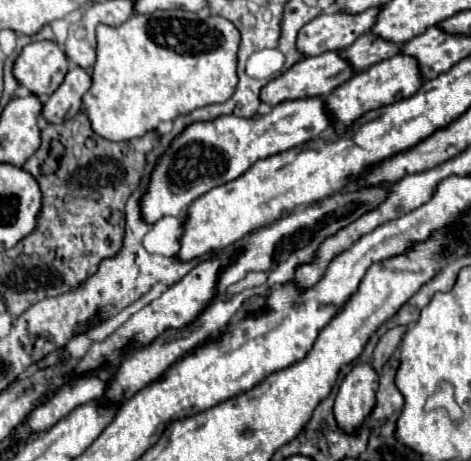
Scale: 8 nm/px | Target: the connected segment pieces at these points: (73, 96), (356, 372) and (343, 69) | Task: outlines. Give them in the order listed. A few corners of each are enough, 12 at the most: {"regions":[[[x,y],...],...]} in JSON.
{"regions":[[[72,64],[66,80],[44,102],[52,124],[74,118],[92,84],[90,72]],[[362,362],[346,374],[334,416],[346,432],[374,408],[378,372]],[[340,52],[304,58],[262,88],[262,102],[328,96],[354,76]]]}

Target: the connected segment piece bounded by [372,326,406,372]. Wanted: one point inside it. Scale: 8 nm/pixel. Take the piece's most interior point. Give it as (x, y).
(389, 342)

